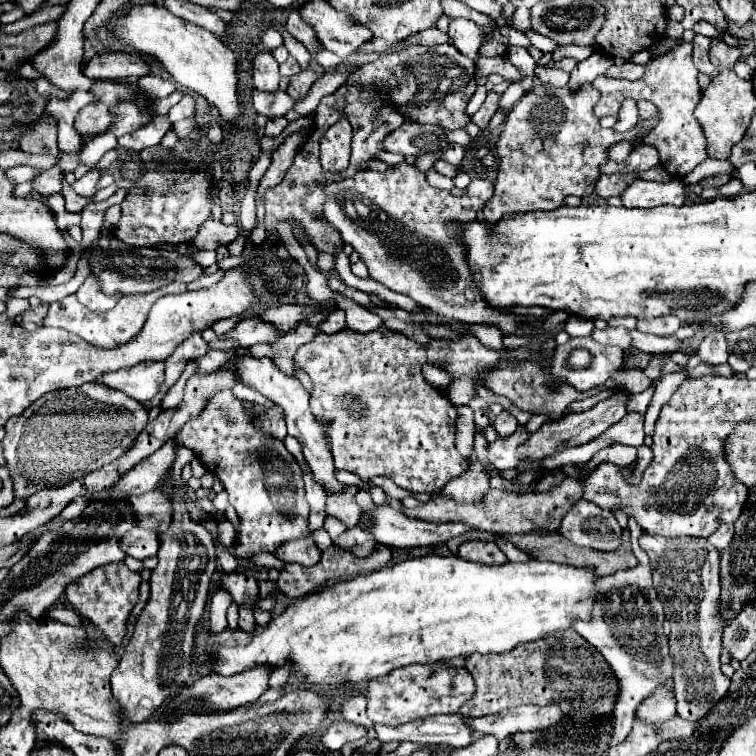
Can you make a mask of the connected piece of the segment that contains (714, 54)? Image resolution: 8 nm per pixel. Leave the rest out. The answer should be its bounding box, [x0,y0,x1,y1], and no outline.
[710,37,742,67]

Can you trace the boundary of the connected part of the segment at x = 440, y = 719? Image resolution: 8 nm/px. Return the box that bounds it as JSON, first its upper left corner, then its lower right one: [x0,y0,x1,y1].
[374,713,474,747]

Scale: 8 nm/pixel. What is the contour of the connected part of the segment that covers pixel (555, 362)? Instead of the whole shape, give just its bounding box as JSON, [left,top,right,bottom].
[550,337,624,391]

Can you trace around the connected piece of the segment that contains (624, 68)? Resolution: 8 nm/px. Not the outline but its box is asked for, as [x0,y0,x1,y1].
[606,63,644,81]

